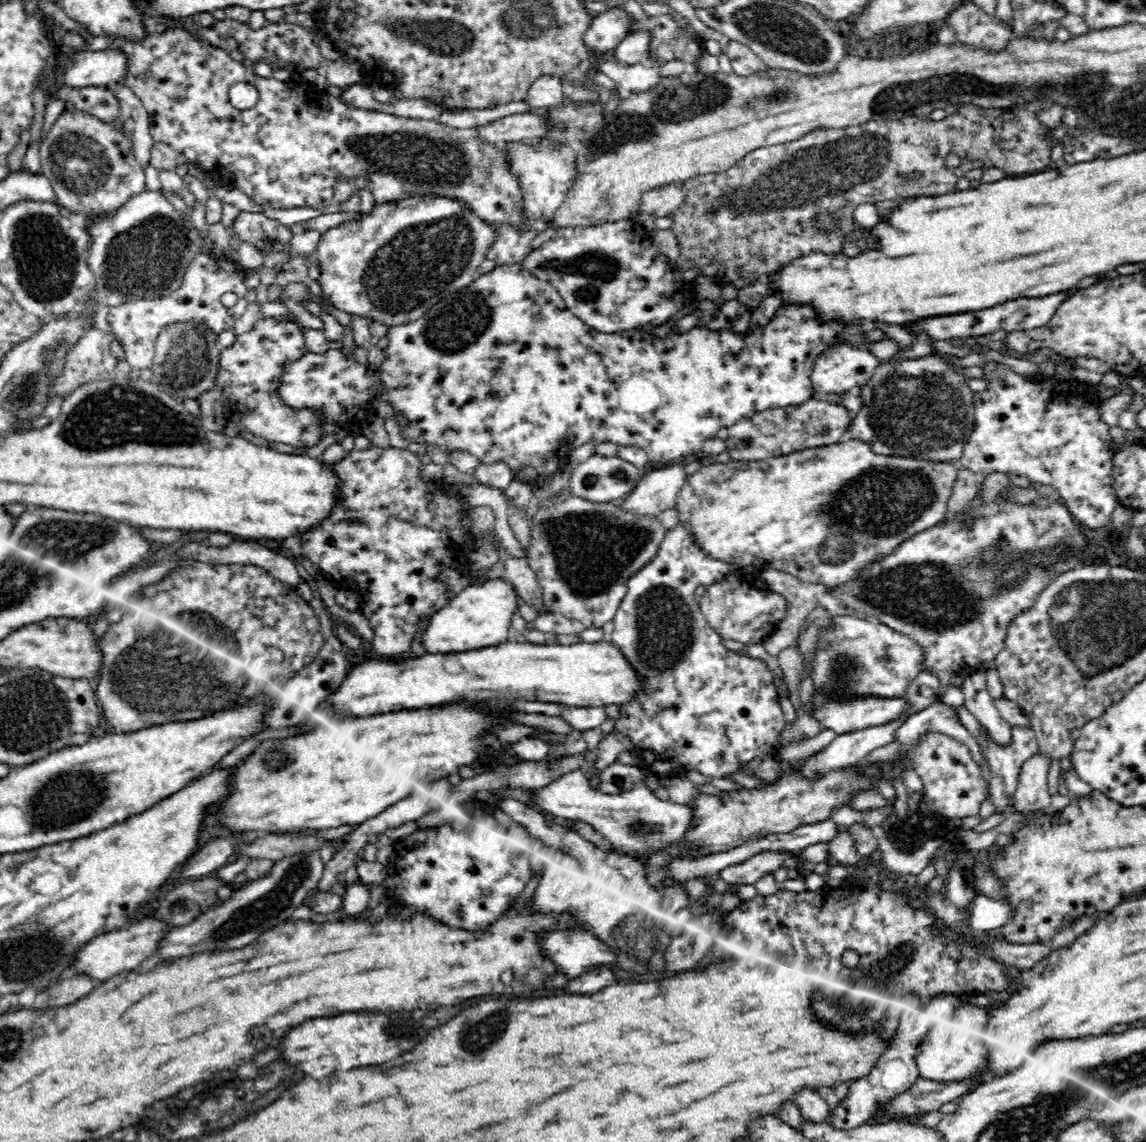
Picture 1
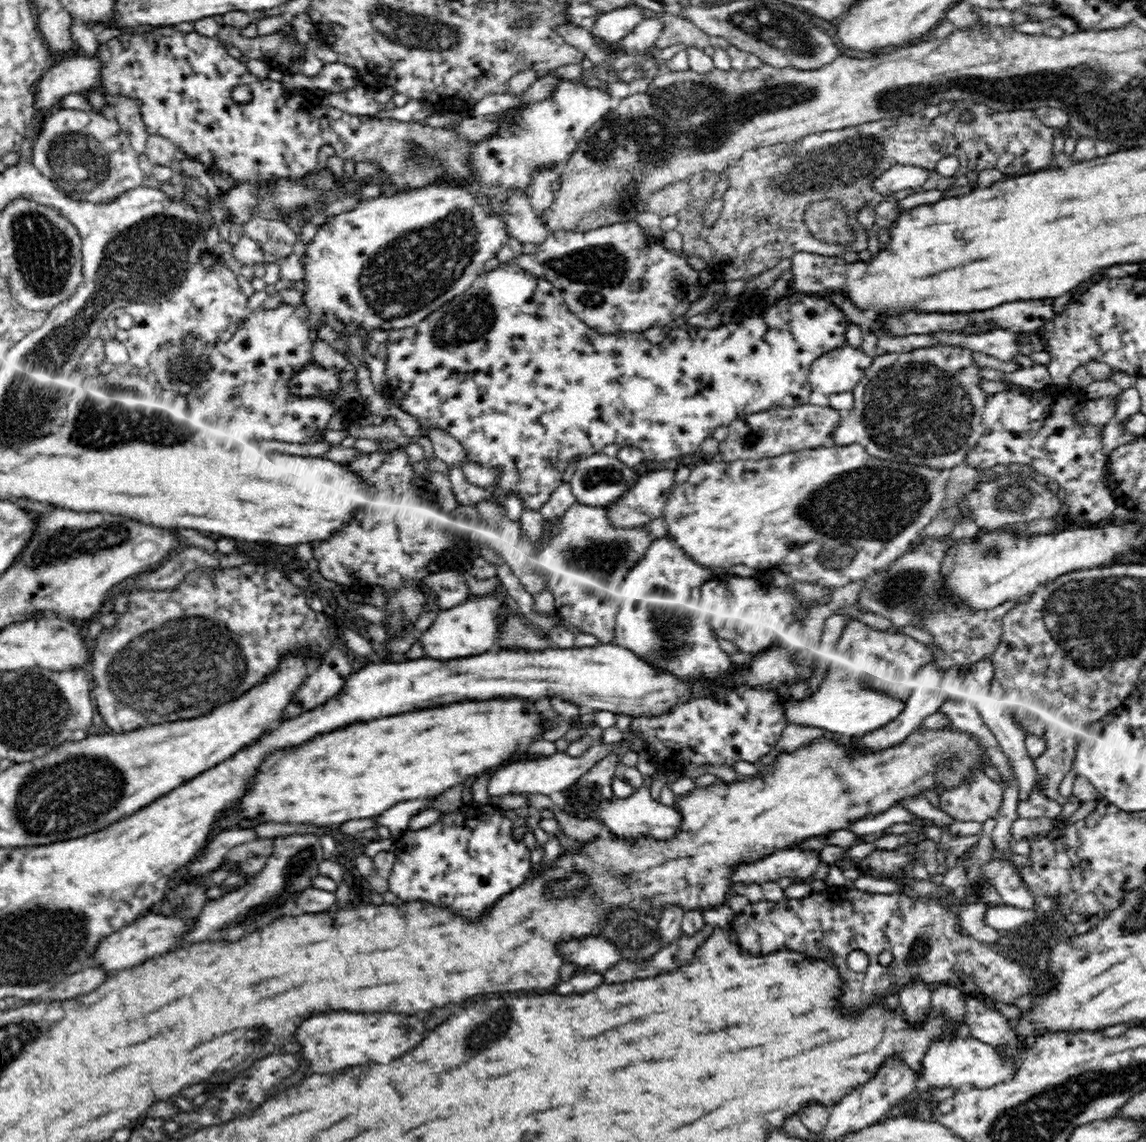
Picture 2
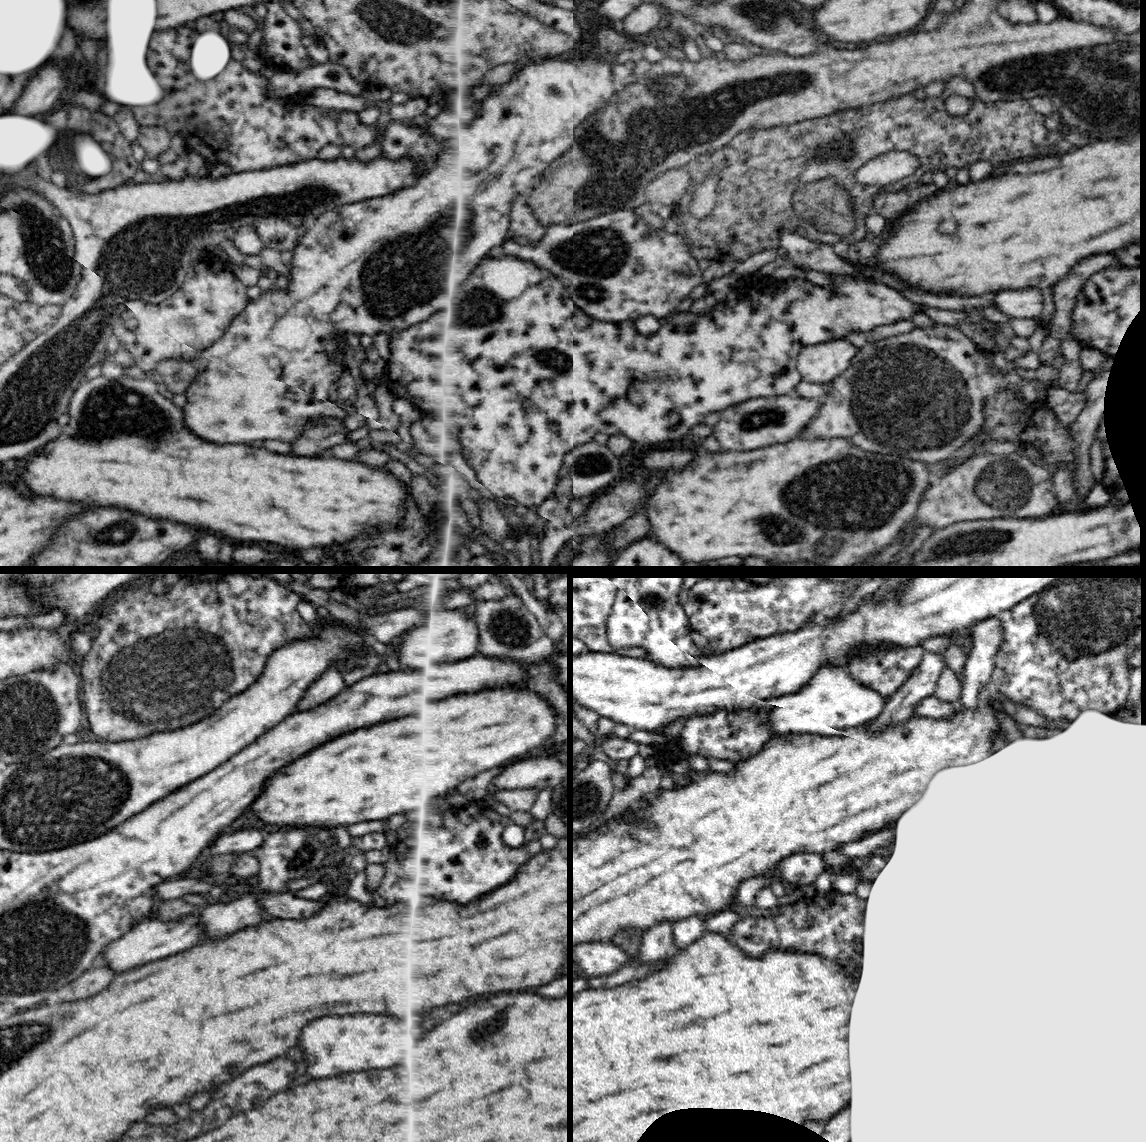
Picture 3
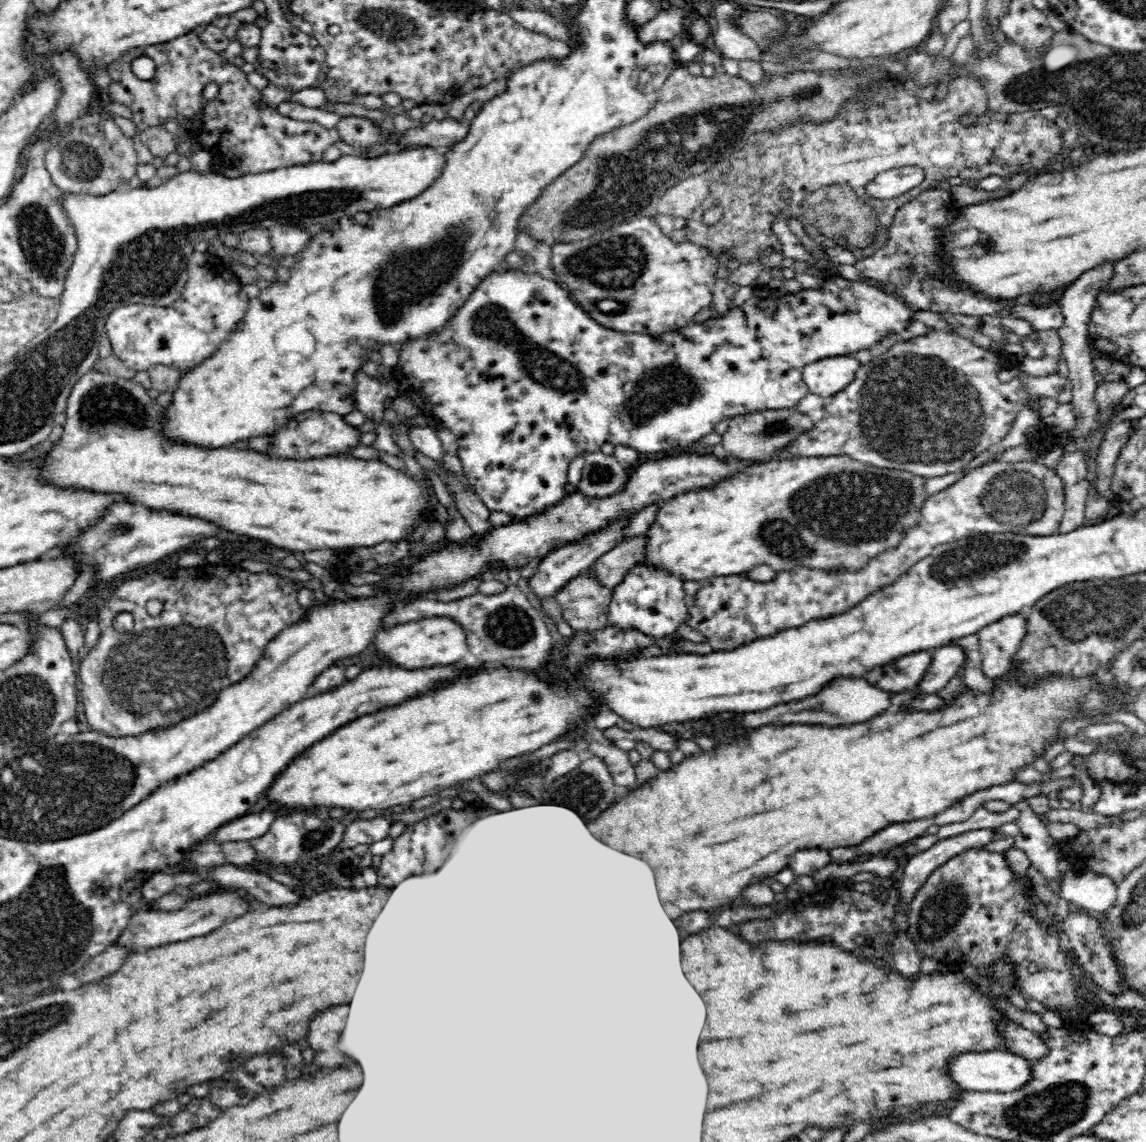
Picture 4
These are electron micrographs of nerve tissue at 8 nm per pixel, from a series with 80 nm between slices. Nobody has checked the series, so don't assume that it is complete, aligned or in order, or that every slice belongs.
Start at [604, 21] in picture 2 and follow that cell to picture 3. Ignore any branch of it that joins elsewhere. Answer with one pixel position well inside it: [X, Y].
[623, 1]

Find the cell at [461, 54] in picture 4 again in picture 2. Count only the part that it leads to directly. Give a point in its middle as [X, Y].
[433, 46]

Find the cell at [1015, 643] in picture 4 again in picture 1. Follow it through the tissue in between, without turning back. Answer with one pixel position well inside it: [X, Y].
[976, 698]

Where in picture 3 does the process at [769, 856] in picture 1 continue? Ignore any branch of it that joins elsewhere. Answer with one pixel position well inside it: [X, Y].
[804, 868]

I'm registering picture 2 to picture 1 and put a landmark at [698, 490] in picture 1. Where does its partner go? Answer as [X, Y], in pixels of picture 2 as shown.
[698, 491]

